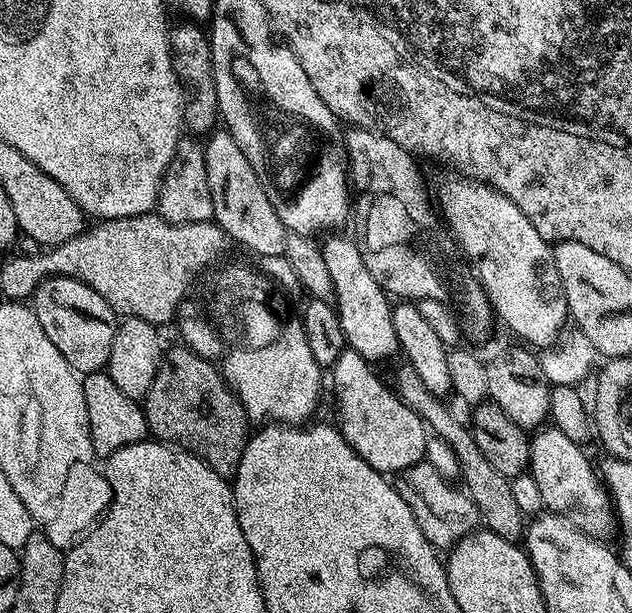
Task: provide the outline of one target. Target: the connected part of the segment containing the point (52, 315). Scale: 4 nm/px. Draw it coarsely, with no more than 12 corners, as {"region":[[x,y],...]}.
{"region":[[68,276],[35,289],[49,342],[76,372],[106,369],[117,313]]}

